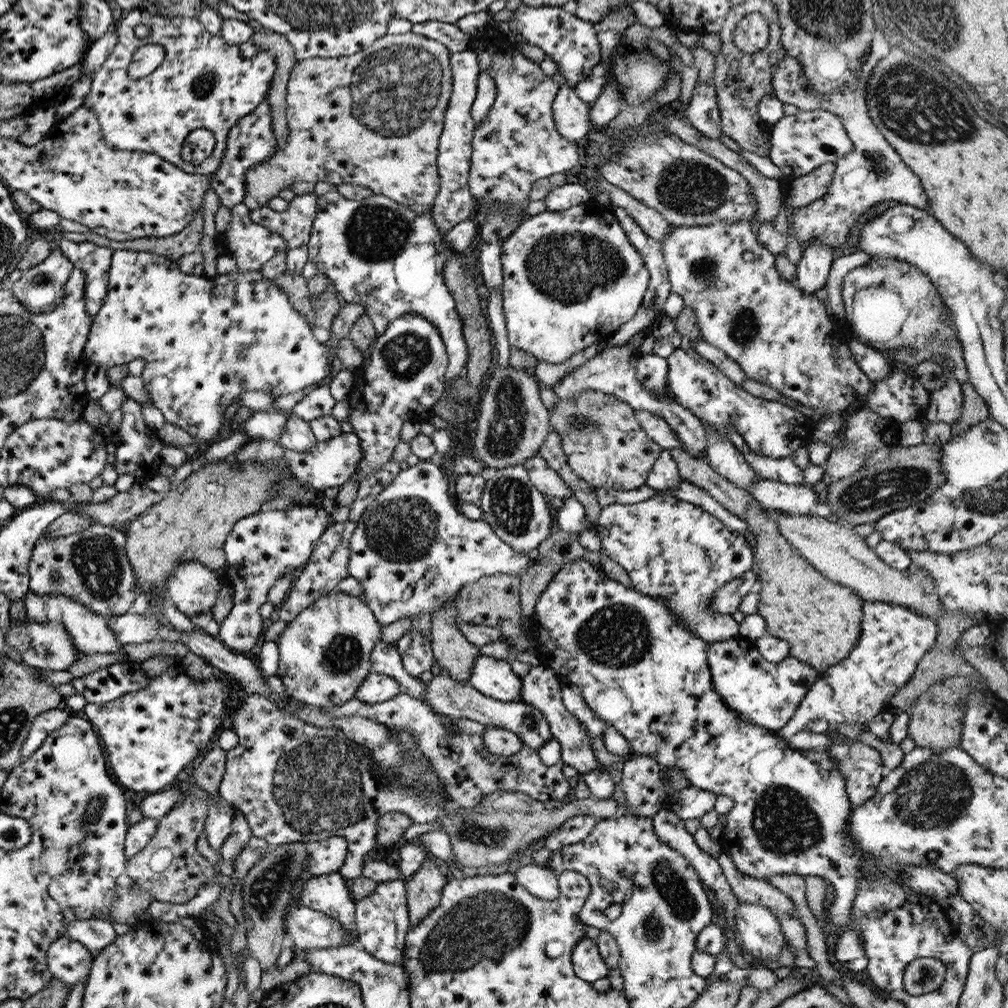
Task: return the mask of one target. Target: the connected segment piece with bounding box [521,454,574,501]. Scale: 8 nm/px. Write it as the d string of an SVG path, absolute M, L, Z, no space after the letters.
M537 454L529 456L523 460L521 465L527 469L529 482L538 492L548 498L559 498L561 501L573 497L573 492L567 487L567 484L547 465L545 461Z

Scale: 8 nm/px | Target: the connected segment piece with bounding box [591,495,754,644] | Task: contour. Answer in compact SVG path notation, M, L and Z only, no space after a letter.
M656 495L637 504L611 503L603 506L591 529L600 540L601 555L621 566L629 576L632 588L638 593L667 602L667 608L675 616L675 623L684 625L705 644L722 642L739 635L733 617L713 611L709 604L723 584L752 570L754 552L748 536L733 532L705 510L670 495Z

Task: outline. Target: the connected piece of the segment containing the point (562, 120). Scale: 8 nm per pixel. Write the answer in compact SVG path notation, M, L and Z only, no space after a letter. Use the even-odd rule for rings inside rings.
M569 83L558 88L551 104L551 112L555 130L566 140L581 140L589 126L589 104L579 100Z

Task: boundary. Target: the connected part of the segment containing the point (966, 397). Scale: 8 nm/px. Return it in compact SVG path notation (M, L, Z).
M966 383L961 384L961 396L963 396L963 405L961 405L961 416L957 417L955 423L950 424L951 435L961 435L971 427L986 419L988 410L983 399Z

